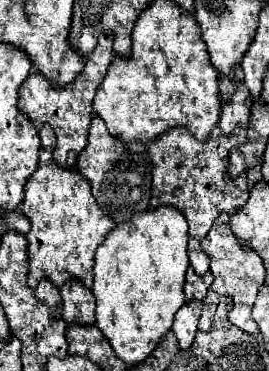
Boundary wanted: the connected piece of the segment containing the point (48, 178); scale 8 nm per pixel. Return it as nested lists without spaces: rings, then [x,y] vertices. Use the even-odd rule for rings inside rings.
[[[42,126],[40,138],[40,166],[28,180],[26,198],[22,202],[22,214],[26,214],[32,226],[26,234],[30,264],[28,286],[36,288],[40,280],[50,280],[56,288],[62,288],[68,280],[76,278],[92,288],[94,252],[114,228],[114,222],[98,208],[88,180],[82,180],[76,170],[64,170],[54,162],[54,132],[48,126]]]

